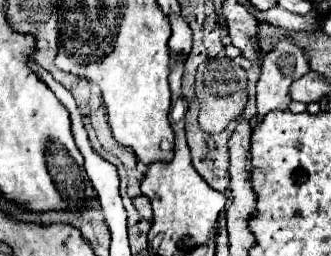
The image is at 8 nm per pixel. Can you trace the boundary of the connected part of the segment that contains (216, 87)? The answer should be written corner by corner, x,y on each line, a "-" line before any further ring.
228,56
224,58
210,58
206,62
202,62
196,70
196,98
200,102
200,114
198,114
198,122
200,128
204,132
216,134
222,132
232,120
236,120
244,106
246,106
246,98
248,98
248,88
246,88
246,74
242,70
240,64
236,64
234,60
230,60

